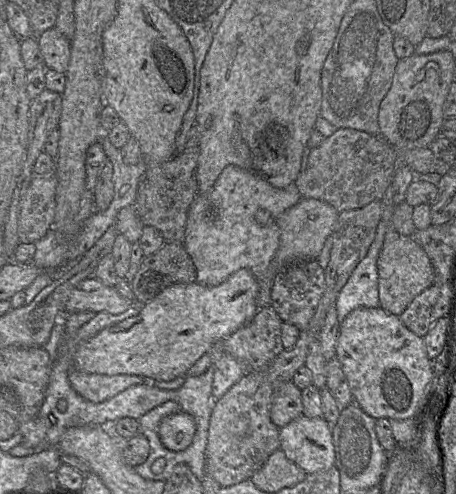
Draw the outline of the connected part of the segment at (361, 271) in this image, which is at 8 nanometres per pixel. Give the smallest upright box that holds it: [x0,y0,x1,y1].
[335,219,386,324]

